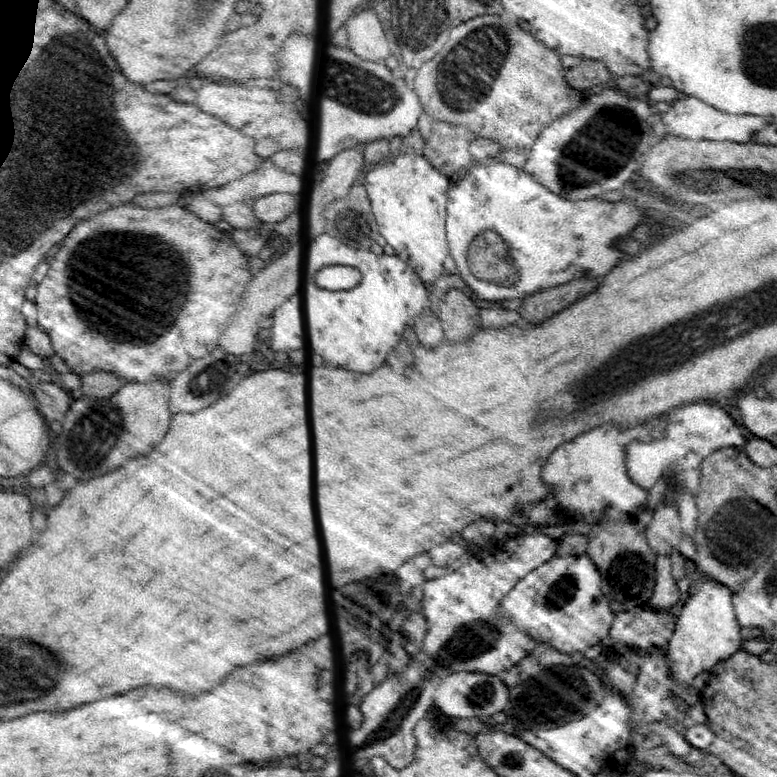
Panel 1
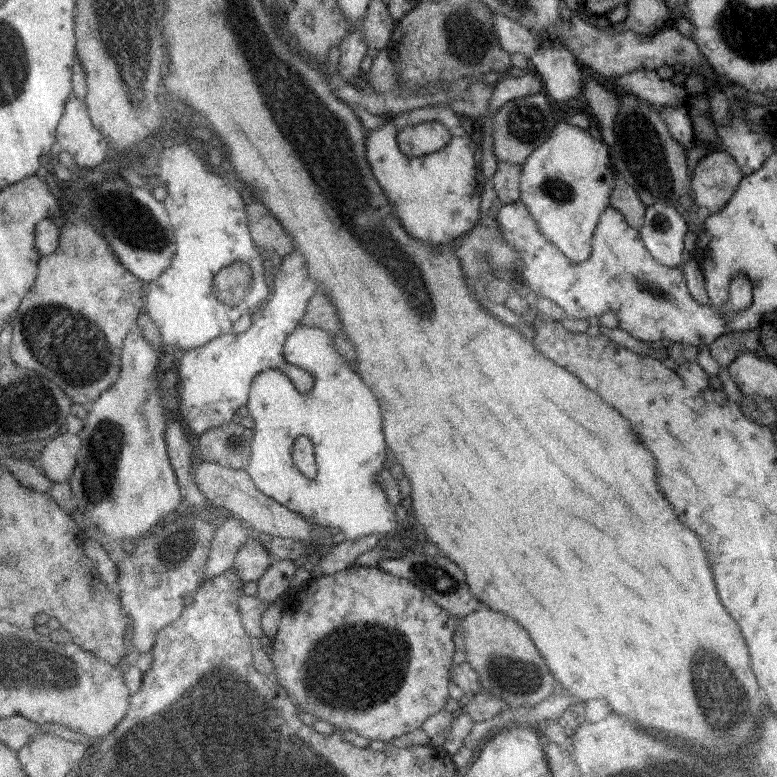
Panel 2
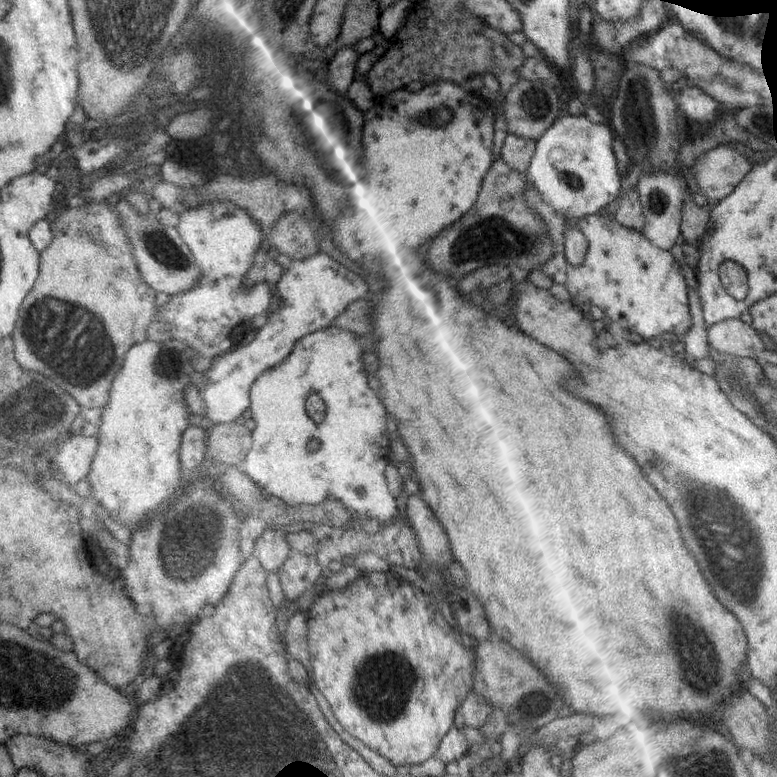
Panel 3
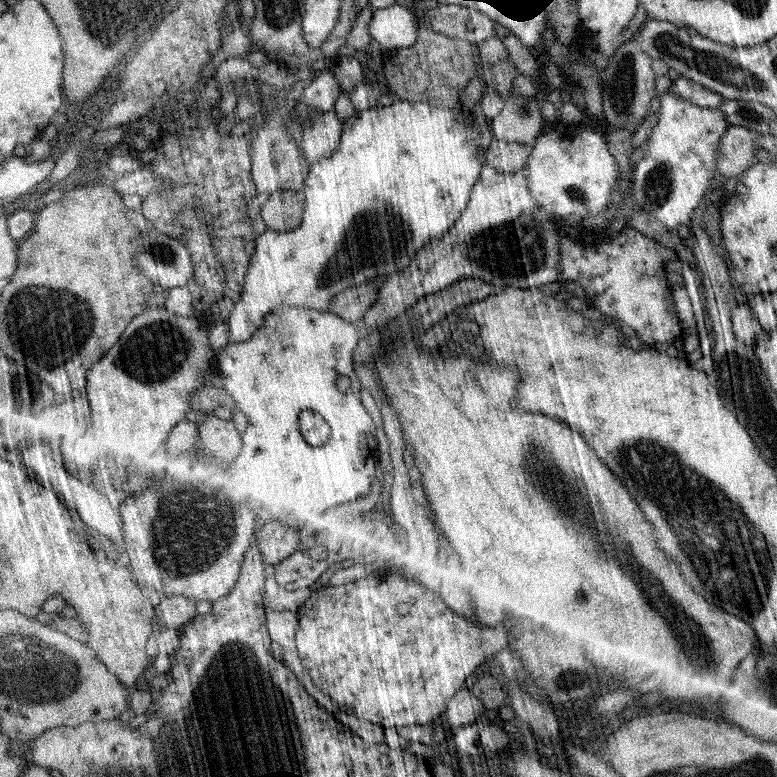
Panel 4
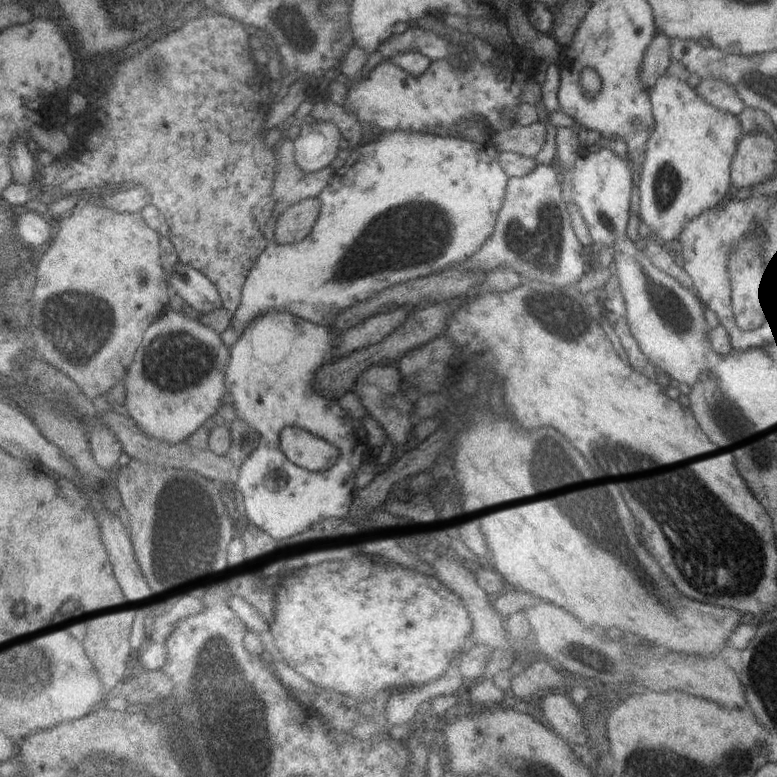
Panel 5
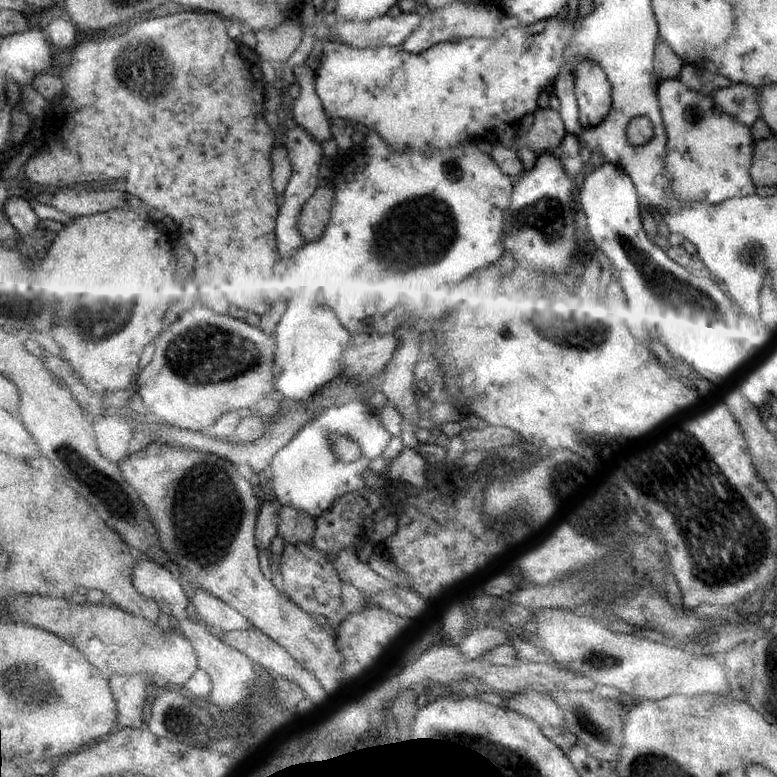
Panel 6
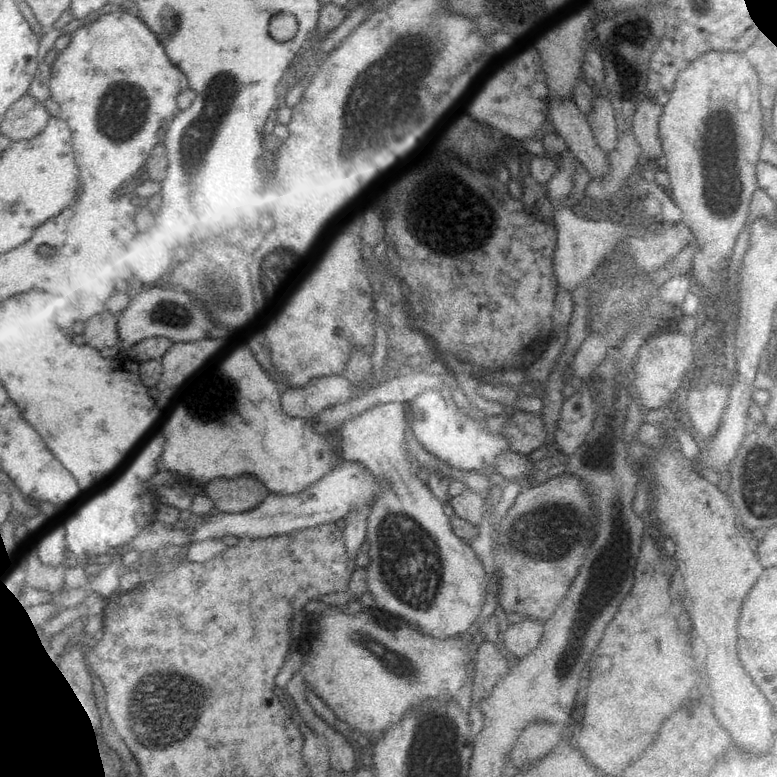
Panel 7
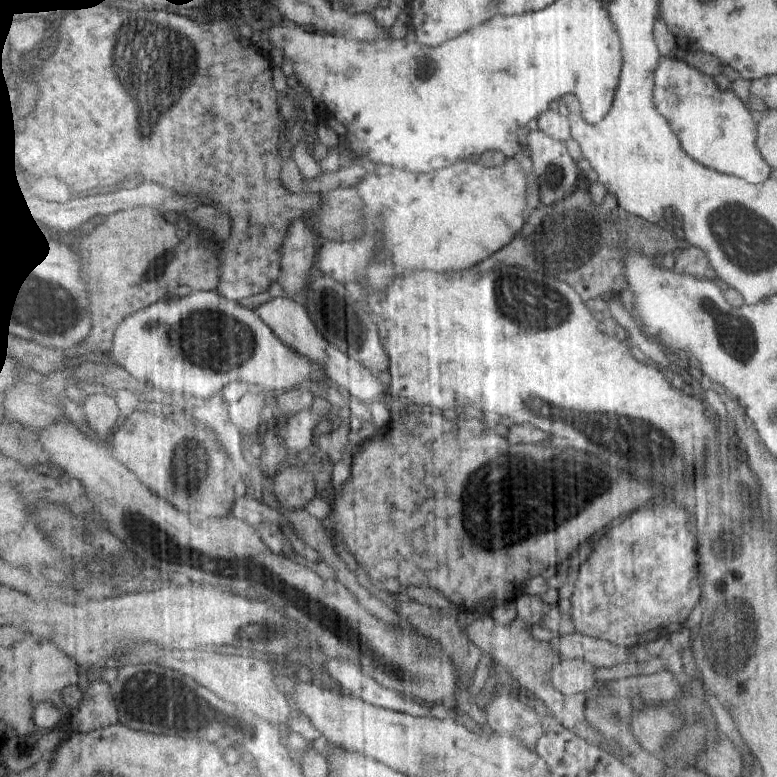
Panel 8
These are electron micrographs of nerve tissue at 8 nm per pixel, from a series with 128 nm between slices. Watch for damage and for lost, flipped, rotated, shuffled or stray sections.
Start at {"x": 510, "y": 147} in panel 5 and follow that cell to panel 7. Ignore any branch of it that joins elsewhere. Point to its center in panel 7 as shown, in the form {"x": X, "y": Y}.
{"x": 101, "y": 331}

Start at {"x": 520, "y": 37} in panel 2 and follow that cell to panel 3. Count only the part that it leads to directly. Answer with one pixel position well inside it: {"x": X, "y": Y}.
{"x": 495, "y": 9}

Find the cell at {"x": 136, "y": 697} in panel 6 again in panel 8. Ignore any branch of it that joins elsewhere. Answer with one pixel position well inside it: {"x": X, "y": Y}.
{"x": 98, "y": 709}

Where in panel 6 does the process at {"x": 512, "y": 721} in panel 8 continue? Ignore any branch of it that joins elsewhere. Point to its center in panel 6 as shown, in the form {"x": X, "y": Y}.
{"x": 543, "y": 709}

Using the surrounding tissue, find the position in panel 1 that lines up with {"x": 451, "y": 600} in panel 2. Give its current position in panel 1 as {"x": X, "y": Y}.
{"x": 178, "y": 396}

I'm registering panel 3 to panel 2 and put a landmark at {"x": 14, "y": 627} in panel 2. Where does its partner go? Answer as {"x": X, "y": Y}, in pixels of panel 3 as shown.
{"x": 14, "y": 638}

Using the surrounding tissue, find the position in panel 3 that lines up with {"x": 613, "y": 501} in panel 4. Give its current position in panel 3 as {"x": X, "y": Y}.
{"x": 622, "y": 494}

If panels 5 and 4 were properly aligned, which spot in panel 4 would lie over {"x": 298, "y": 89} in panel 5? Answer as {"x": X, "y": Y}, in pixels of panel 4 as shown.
{"x": 280, "y": 59}

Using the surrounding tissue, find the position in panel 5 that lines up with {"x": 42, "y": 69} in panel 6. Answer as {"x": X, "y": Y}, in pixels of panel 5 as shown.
{"x": 51, "y": 72}

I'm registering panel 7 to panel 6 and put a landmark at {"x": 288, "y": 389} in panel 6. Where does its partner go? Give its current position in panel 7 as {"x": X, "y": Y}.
{"x": 419, "y": 489}

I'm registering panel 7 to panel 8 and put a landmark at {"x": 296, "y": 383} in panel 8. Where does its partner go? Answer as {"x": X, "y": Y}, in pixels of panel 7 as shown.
{"x": 414, "y": 465}

